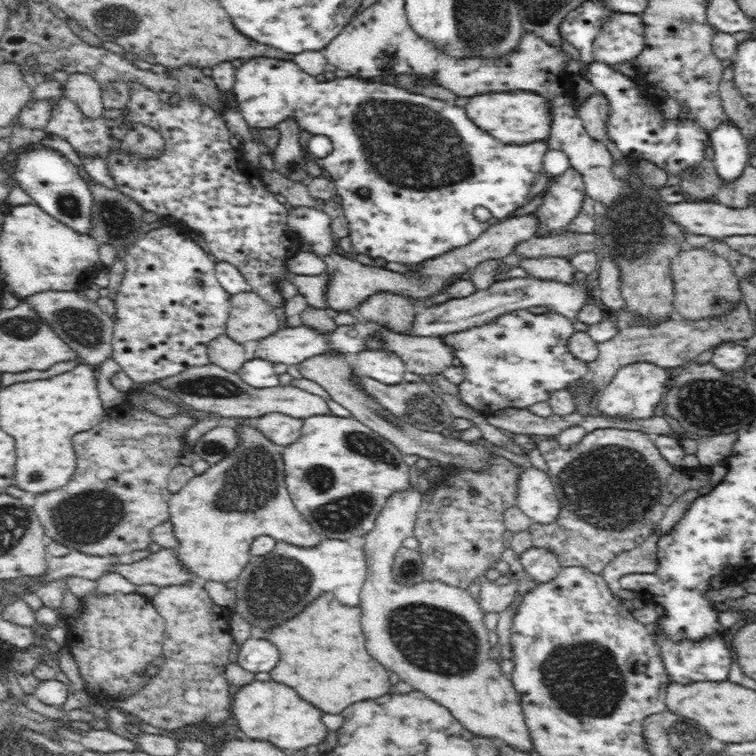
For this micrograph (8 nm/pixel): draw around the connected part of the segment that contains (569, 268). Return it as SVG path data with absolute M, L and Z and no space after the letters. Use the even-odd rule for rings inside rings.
M540 256L540 258L526 258L519 262L520 268L528 273L529 277L538 280L555 280L564 284L574 281L574 265L566 257Z

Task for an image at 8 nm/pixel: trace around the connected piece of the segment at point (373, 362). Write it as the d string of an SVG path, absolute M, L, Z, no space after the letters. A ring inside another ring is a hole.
M364 349L358 354L348 353L345 357L348 364L354 367L355 374L367 376L387 385L400 384L404 380L404 373L407 371L404 361L399 356L396 356L394 352L388 350Z

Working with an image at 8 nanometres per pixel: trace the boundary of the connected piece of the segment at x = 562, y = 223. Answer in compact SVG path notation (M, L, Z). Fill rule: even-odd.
M571 166L564 174L557 176L554 182L551 182L552 177L550 176L545 190L545 203L536 212L538 219L540 219L540 230L538 230L537 236L547 237L568 231L568 224L576 218L585 200L585 182L583 176L574 167Z

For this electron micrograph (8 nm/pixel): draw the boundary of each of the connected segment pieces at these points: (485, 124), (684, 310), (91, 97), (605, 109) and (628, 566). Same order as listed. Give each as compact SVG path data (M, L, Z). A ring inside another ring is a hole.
M494 92L494 94L482 94L468 100L464 106L468 116L472 116L474 124L480 124L480 128L496 140L504 144L525 144L528 141L545 140L551 134L552 128L552 104L548 97L540 93L532 92Z
M685 247L671 260L671 277L675 290L673 308L686 320L702 320L710 316L724 316L738 302L743 302L739 277L732 265L710 249Z
M81 73L69 74L64 88L64 96L75 102L84 115L102 116L105 106L101 101L100 83L94 78Z
M601 93L592 94L578 106L578 116L582 119L584 130L596 141L608 141L606 121L610 109L608 99Z
M657 526L653 528L652 538L640 547L634 548L634 550L616 555L616 558L611 560L608 566L601 572L614 596L619 597L619 592L622 589L619 580L622 576L626 576L626 574L651 576L653 572L656 572L658 566L658 546L656 540L660 538Z

